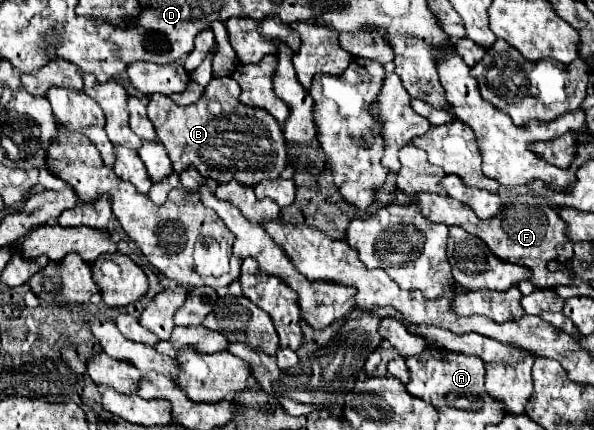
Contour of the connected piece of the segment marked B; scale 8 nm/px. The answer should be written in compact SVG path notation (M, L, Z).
M229 76L211 80L201 100L191 106L177 106L175 102L171 102L169 96L161 94L151 96L147 116L157 130L159 142L167 148L167 154L173 162L173 170L177 174L189 168L197 168L201 176L215 180L215 162L211 162L211 154L219 150L219 134L223 134L223 130L235 130L235 118L243 118L243 106L239 106L237 100L239 84Z

